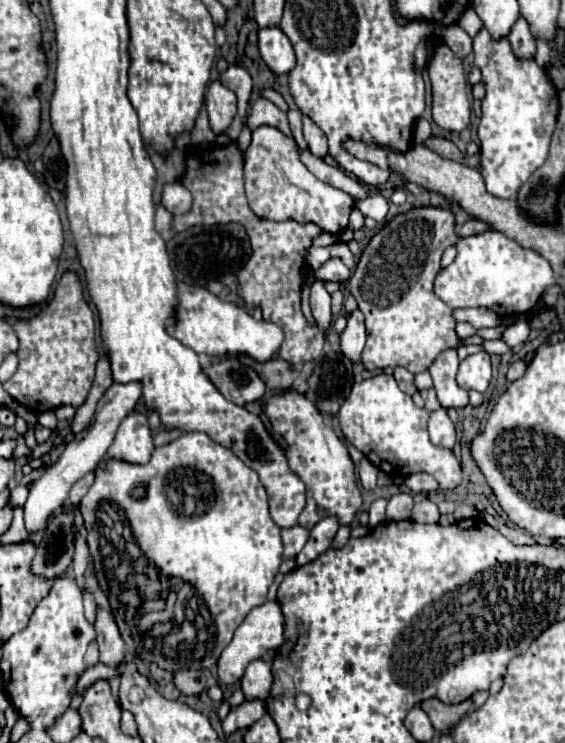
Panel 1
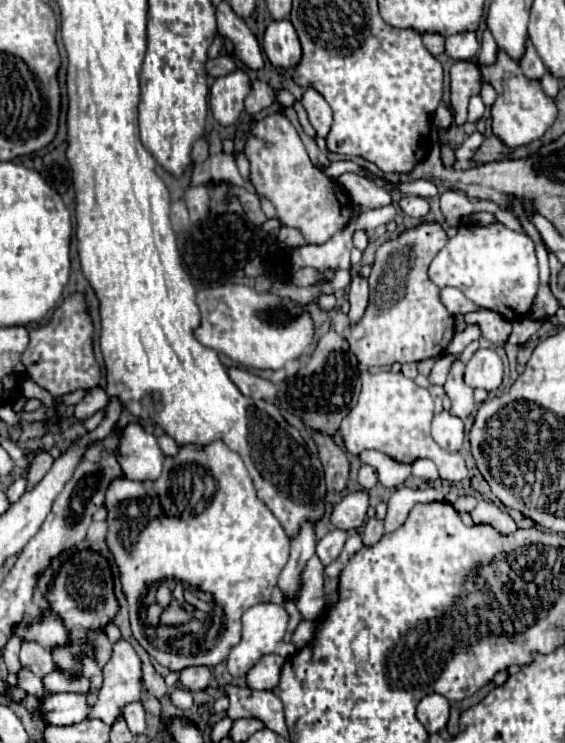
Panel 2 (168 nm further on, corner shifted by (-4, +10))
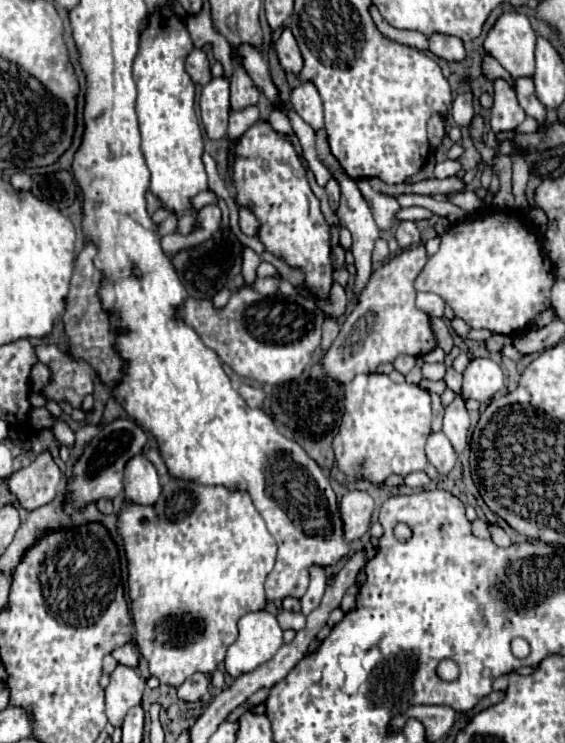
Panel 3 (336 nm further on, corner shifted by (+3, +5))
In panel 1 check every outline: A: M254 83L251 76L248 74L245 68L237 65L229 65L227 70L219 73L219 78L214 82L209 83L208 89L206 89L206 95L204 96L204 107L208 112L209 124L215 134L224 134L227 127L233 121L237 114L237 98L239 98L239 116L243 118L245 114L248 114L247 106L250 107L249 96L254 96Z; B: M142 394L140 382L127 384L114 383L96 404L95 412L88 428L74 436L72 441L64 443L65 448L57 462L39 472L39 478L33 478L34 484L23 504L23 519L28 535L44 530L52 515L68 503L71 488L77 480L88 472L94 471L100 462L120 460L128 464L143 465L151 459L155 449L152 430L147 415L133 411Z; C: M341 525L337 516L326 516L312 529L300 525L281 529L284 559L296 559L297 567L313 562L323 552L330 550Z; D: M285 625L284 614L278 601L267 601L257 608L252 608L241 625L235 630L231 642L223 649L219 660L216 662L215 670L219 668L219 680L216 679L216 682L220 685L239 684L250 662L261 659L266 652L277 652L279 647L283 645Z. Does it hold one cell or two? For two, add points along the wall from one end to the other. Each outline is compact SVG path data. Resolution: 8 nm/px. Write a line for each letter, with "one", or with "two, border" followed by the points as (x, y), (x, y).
A: two, border (217, 79), (228, 87), (237, 97)
B: two, border (132, 412), (119, 423), (115, 435), (101, 461)
C: two, border (310, 529), (309, 537), (296, 558)
D: one

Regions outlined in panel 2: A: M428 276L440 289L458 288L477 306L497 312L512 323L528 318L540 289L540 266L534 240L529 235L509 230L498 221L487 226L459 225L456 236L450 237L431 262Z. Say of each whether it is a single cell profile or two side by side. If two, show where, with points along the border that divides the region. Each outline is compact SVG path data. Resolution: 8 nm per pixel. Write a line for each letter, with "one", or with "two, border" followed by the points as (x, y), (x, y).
A: one

